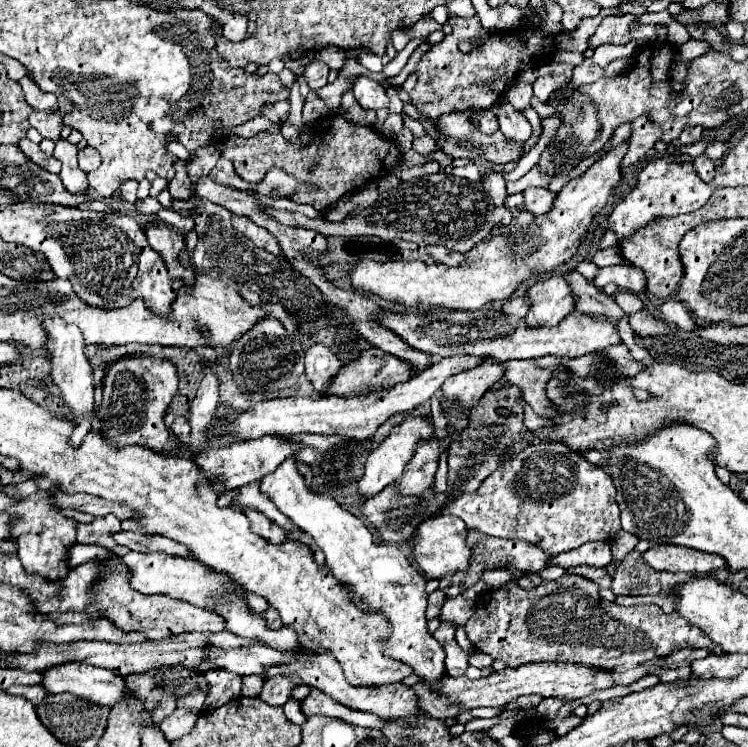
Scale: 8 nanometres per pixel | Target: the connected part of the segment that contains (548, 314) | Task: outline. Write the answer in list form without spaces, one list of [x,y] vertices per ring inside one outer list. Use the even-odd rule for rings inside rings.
[[[552,275],[532,283],[528,289],[528,299],[532,301],[530,313],[526,317],[530,327],[552,327],[558,325],[566,315],[576,311],[572,287],[562,275]]]

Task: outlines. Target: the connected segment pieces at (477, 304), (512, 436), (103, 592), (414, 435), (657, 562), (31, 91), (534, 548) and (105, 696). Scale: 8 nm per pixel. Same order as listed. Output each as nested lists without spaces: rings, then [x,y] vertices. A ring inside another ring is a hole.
[[[628,141],[610,149],[584,175],[568,181],[556,195],[556,201],[548,213],[534,215],[528,211],[518,211],[510,225],[500,227],[496,235],[480,241],[480,245],[474,245],[474,249],[466,253],[466,259],[458,267],[426,265],[422,261],[376,263],[364,259],[350,273],[350,281],[356,289],[370,291],[384,299],[402,303],[404,307],[418,309],[446,307],[450,311],[476,311],[492,301],[510,299],[524,281],[542,277],[554,271],[558,265],[568,263],[576,255],[592,225],[592,219],[602,211],[608,197],[612,195],[612,189],[620,181],[624,149],[628,149]]]
[[[518,387],[490,389],[484,397],[468,411],[468,425],[460,431],[460,437],[448,447],[448,489],[462,495],[464,491],[474,491],[480,483],[500,467],[500,453],[508,449],[512,441],[528,433],[522,423],[524,399]]]
[[[80,543],[70,549],[70,567],[78,567],[90,559],[98,559],[102,563],[102,569],[106,571],[102,573],[100,581],[94,587],[94,601],[98,609],[106,617],[110,617],[122,631],[138,631],[138,633],[144,633],[152,641],[162,641],[162,639],[188,633],[188,631],[210,631],[210,633],[224,631],[224,619],[216,611],[200,609],[186,601],[176,601],[164,595],[142,595],[134,591],[130,587],[130,575],[126,567],[108,549],[98,545],[80,545]]]
[[[408,415],[404,419],[402,425],[394,427],[392,433],[368,455],[368,461],[366,461],[366,473],[364,477],[358,481],[358,489],[362,493],[362,497],[374,497],[376,493],[380,493],[386,485],[398,481],[402,477],[402,469],[404,465],[410,461],[410,457],[414,457],[416,453],[416,445],[420,441],[426,441],[434,435],[434,423],[428,421],[426,417],[416,417],[416,415]]]
[[[656,545],[644,553],[644,561],[658,569],[670,573],[714,573],[726,565],[720,555],[708,555],[694,551],[690,547],[678,545]]]
[[[30,75],[22,77],[20,79],[20,87],[24,89],[24,95],[26,95],[26,103],[32,105],[36,111],[46,111],[46,109],[56,109],[58,103],[56,103],[56,97],[52,93],[44,93],[34,81]]]
[[[470,529],[468,531],[468,543],[472,545],[474,553],[472,553],[472,561],[470,561],[470,569],[468,571],[462,571],[462,573],[452,573],[452,575],[446,575],[440,579],[440,583],[450,583],[450,587],[446,587],[446,597],[456,597],[464,591],[464,587],[470,587],[474,583],[480,581],[482,573],[484,571],[490,571],[490,569],[504,569],[506,563],[514,563],[514,567],[518,571],[524,571],[524,573],[540,573],[542,569],[550,567],[550,559],[552,555],[550,553],[544,553],[538,545],[528,545],[528,541],[508,541],[508,539],[496,539],[496,537],[490,537],[490,535],[484,535],[476,529]]]
[[[76,661],[44,669],[42,685],[48,693],[72,693],[106,707],[114,707],[122,699],[130,697],[124,689],[122,677],[108,669]]]

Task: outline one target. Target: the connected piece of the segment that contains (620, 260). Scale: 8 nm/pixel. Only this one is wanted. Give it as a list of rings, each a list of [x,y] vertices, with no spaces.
[[[610,247],[610,249],[602,249],[598,251],[592,261],[598,265],[598,267],[610,267],[610,265],[626,265],[626,259],[622,257],[620,249],[618,247]]]

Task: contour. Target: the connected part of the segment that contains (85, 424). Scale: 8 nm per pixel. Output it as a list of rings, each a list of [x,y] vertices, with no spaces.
[[[60,317],[46,319],[44,327],[48,331],[46,349],[52,355],[52,379],[62,389],[62,399],[72,409],[72,421],[76,423],[76,429],[72,433],[72,445],[76,447],[80,445],[84,435],[92,429],[90,423],[94,419],[94,385],[92,385],[90,363],[84,355],[84,339],[80,329],[76,329],[76,325],[70,325]]]

